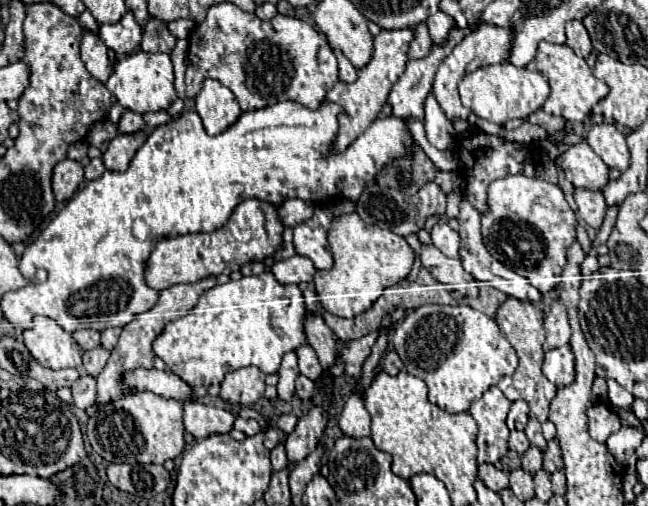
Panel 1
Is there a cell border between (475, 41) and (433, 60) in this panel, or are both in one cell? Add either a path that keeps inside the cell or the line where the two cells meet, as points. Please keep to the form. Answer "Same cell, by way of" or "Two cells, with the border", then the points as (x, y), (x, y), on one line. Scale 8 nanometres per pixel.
Two cells, with the border (432, 92), (435, 73), (439, 65), (451, 53), (453, 47), (467, 33), (474, 29), (475, 25)

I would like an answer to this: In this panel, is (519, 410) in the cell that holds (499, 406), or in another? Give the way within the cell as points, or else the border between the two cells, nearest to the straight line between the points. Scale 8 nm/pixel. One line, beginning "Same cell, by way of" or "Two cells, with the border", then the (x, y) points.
Two cells, with the border (510, 431), (508, 429), (508, 426), (506, 425), (506, 418), (509, 413), (511, 403)

